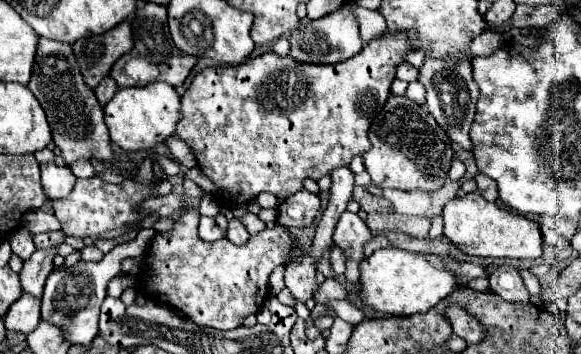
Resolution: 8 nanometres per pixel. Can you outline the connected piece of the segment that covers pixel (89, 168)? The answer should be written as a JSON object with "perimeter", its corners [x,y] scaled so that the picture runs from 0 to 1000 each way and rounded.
{"perimeter":[[[133,452],[133,463],[122,463],[119,475],[129,486],[133,503],[153,503],[164,492],[164,475],[153,452]]]}

